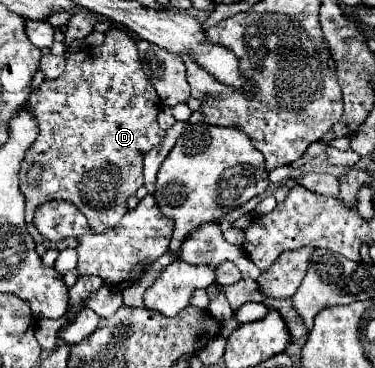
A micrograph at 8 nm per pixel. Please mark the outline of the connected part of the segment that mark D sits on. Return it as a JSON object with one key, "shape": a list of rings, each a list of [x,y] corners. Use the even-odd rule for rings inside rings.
{"shape":[[[113,27],[105,33],[103,45],[85,45],[75,51],[67,59],[65,71],[57,79],[45,81],[37,91],[29,95],[27,107],[39,125],[39,137],[27,149],[19,172],[20,190],[27,201],[27,229],[31,227],[35,207],[45,203],[45,199],[65,199],[75,203],[85,213],[95,233],[103,233],[115,227],[127,213],[127,197],[135,195],[135,191],[143,185],[143,153],[151,151],[165,137],[165,131],[157,123],[161,99],[141,69],[139,53],[131,37],[123,29]],[[31,163],[43,163],[43,177],[35,187],[29,187],[25,181],[25,171]]]}

